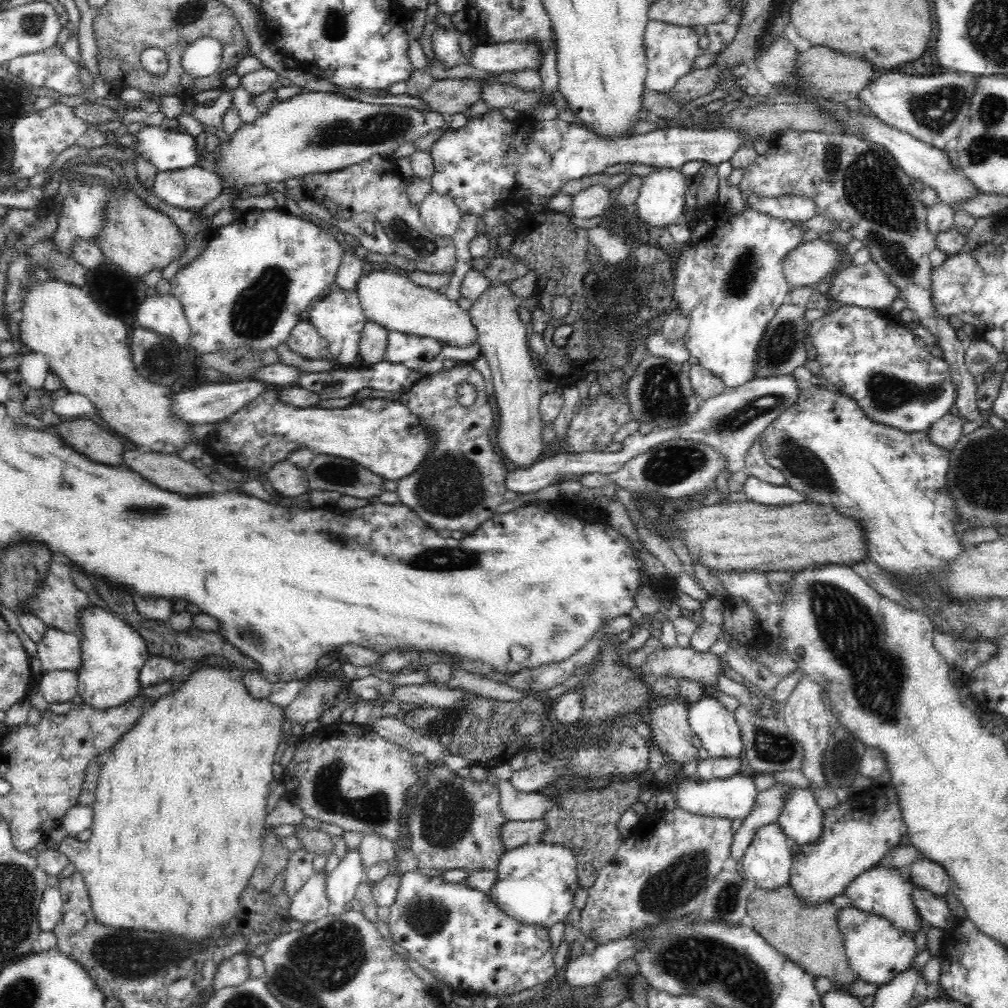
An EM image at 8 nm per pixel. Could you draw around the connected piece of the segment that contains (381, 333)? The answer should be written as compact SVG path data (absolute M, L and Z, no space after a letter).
M366 321L359 342L358 354L363 366L370 366L385 360L388 332L382 326Z

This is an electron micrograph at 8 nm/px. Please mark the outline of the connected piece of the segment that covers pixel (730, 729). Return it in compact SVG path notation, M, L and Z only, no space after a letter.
M708 693L699 701L688 705L689 725L698 734L698 744L702 745L710 758L740 758L745 750L735 713L728 711L717 701L716 694Z

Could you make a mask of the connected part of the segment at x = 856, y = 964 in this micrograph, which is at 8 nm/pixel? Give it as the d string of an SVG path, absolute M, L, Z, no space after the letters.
M851 908L837 912L837 925L844 935L845 956L856 977L870 984L884 986L897 974L906 970L918 952L914 938L910 933L902 933L886 917L873 915Z

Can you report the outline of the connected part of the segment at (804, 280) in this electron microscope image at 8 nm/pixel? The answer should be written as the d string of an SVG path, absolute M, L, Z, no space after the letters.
M812 240L808 244L800 244L784 258L783 273L790 286L816 286L824 281L824 276L834 272L840 254L834 246L824 240Z

